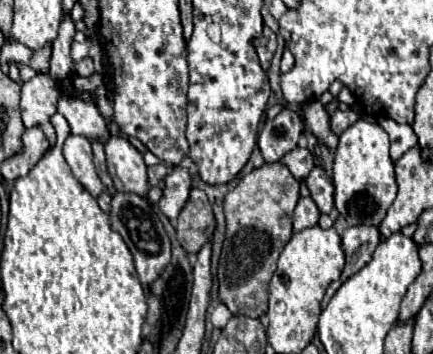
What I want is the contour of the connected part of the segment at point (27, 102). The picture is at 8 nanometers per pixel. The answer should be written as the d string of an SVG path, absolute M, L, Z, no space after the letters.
M37 73L31 81L21 85L21 117L23 125L29 127L41 127L45 137L49 139L51 147L55 145L55 129L51 125L51 115L57 111L57 99L59 89L53 77L45 73Z

